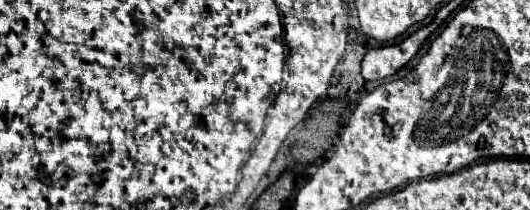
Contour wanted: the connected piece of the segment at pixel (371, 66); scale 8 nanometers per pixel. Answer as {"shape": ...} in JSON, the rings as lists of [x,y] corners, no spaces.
{"shape":[[[422,28],[408,36],[400,44],[384,46],[384,48],[374,48],[366,52],[362,60],[362,78],[364,80],[384,80],[398,70],[402,70],[420,50],[420,46],[430,38],[430,34],[436,28]]]}

